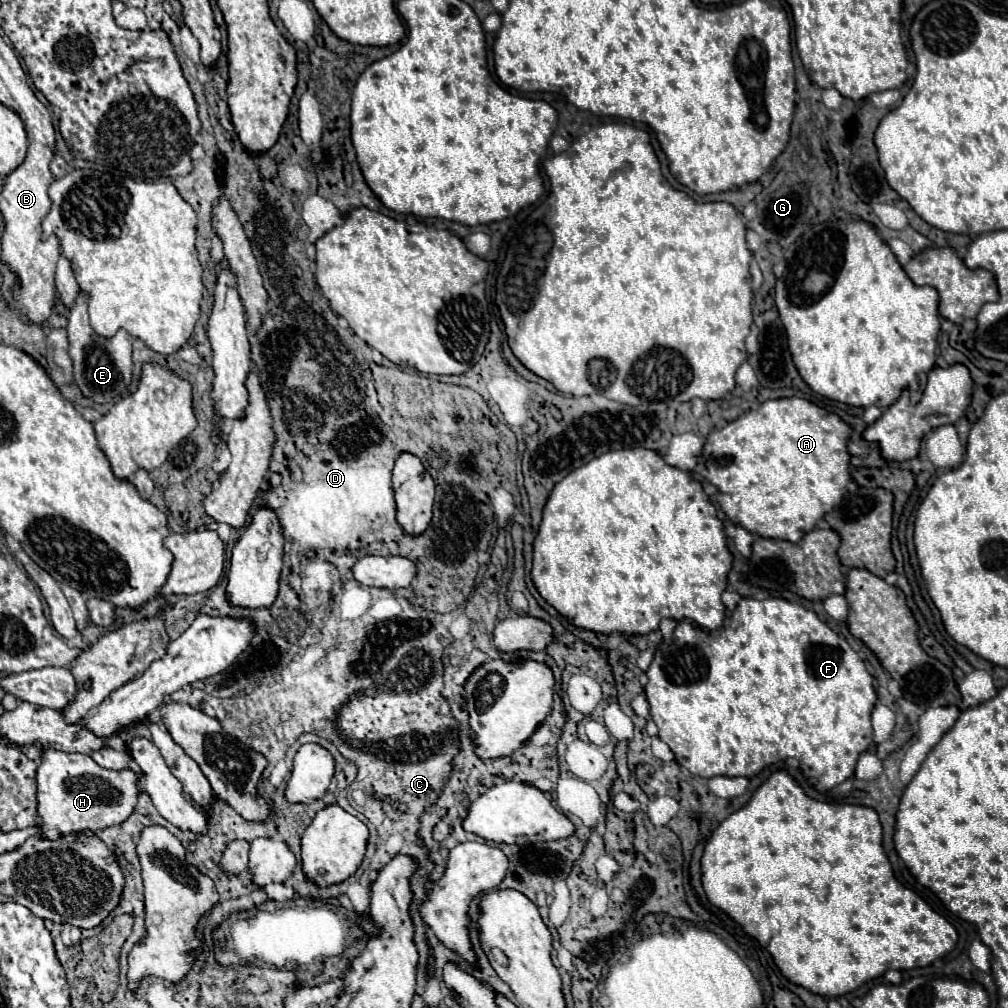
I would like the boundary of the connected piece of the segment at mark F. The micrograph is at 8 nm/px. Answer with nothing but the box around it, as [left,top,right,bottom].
[646,598,878,792]

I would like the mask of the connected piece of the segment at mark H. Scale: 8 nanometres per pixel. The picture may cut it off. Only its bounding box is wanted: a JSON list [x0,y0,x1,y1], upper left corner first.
[38,748,140,838]

